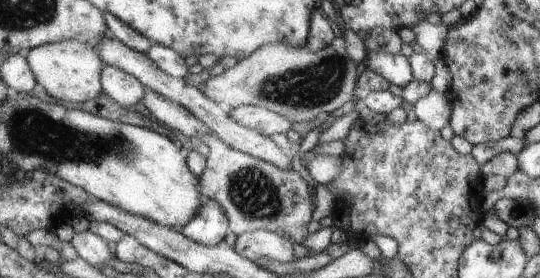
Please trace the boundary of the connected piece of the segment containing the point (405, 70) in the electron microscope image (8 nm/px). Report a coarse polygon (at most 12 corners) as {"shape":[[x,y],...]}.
{"shape":[[366,50],[368,66],[405,89],[415,79],[410,58]]}

